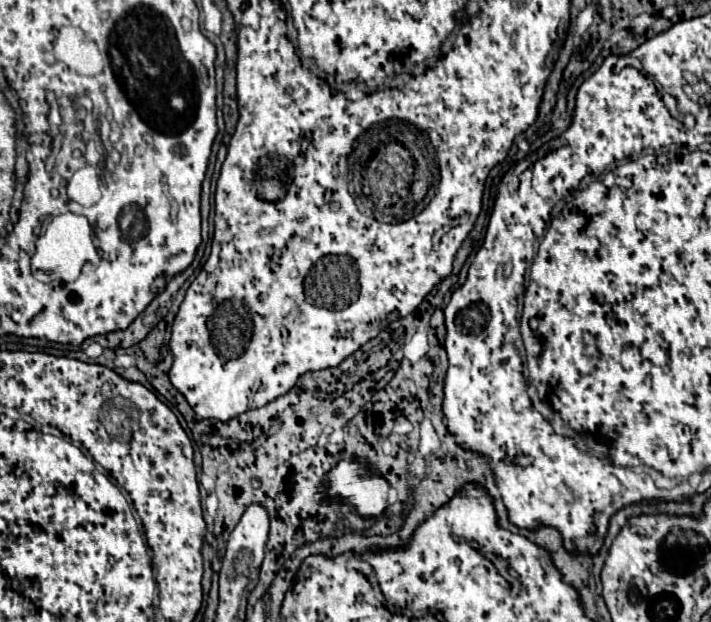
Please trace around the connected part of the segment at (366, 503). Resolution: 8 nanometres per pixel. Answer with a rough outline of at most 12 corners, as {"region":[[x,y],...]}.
{"region":[[353,460],[325,476],[329,498],[345,498],[363,518],[389,504],[389,484]]}

